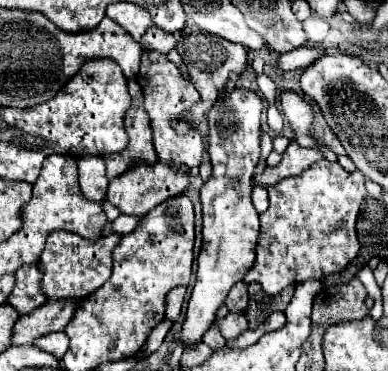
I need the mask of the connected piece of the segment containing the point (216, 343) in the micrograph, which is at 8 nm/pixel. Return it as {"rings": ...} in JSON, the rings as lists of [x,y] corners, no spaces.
{"rings":[[[212,326],[206,334],[204,334],[204,338],[202,338],[202,342],[204,344],[208,344],[212,350],[218,350],[218,348],[222,348],[224,344],[226,344],[226,340],[222,338],[222,334]]]}

